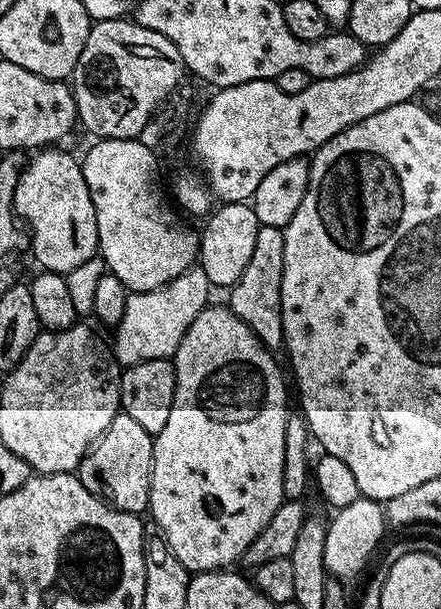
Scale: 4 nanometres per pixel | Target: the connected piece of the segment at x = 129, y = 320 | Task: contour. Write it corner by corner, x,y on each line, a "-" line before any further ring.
194,265
175,281
154,291
139,291
128,296
123,317
115,326
117,340
112,340
111,350
122,368
139,365
139,361
172,359
176,355
191,321
210,302
211,285
207,273
200,265

